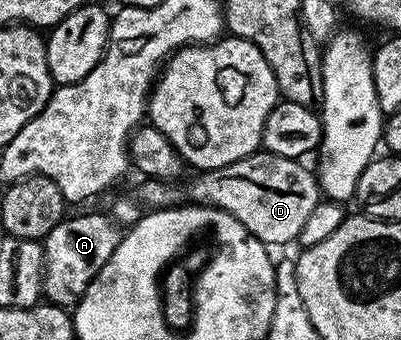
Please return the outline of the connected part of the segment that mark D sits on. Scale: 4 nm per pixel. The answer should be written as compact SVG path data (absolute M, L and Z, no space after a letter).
M263 150L233 164L201 171L197 176L200 176L197 180L189 182L188 192L183 183L175 180L145 179L138 191L139 199L148 210L184 206L189 201L196 206L220 208L238 218L265 246L288 244L291 240L293 243L306 226L306 218L310 218L314 206L322 200L318 176L313 169L311 172L300 160Z

